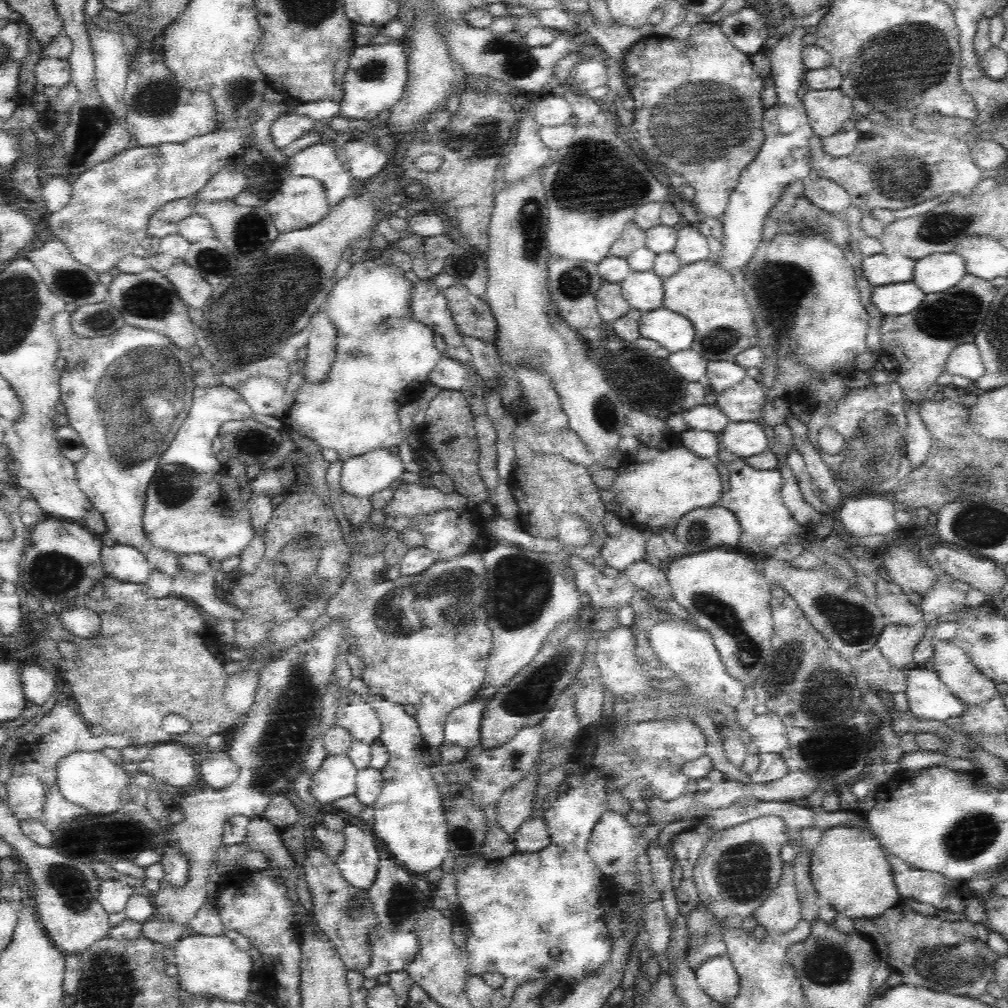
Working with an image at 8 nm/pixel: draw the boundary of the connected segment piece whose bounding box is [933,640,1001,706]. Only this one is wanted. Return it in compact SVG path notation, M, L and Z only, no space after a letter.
M950 640L936 641L933 660L940 680L962 704L980 706L1001 696L996 683L978 672L966 653Z

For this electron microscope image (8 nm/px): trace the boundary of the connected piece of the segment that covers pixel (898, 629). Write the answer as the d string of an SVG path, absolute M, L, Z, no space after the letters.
M922 620L910 626L890 624L884 627L875 645L891 666L908 669L913 666L913 652L922 637L928 633L929 623Z

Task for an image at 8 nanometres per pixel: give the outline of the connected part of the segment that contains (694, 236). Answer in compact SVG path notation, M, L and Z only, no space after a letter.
M696 225L683 226L677 232L673 252L683 265L710 259L706 237L698 231Z

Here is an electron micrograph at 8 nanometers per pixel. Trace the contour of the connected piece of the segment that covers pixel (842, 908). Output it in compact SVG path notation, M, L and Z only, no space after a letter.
M836 826L823 831L819 843L811 850L810 878L817 893L821 896L821 902L832 906L836 912L848 916L853 920L860 918L876 918L884 914L888 909L902 902L902 896L895 885L894 875L890 863L886 858L880 842L874 837L870 828L863 826Z

